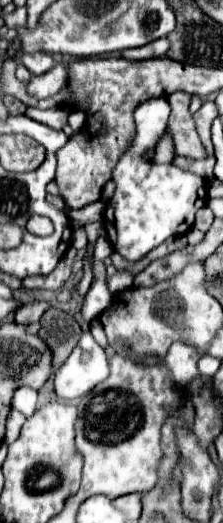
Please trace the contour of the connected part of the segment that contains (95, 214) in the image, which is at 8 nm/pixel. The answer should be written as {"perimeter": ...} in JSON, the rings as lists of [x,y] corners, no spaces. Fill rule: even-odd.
{"perimeter":[[[100,200],[100,202],[94,202],[94,204],[89,204],[83,208],[69,211],[68,218],[73,225],[81,227],[93,222],[102,222],[105,208],[106,203]]]}

